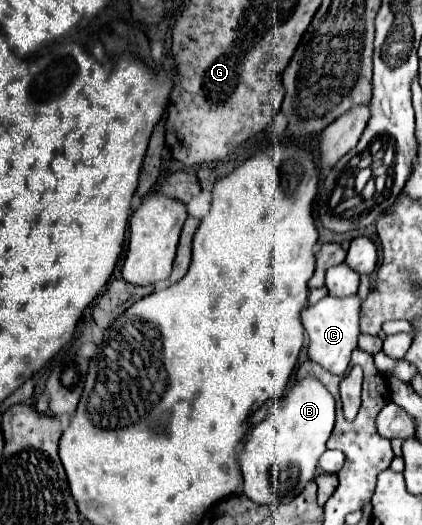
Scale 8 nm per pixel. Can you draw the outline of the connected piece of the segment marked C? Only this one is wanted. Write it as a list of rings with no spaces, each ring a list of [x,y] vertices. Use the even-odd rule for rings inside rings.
[[[353,294],[353,296],[325,296],[319,300],[315,306],[307,306],[301,312],[301,322],[303,328],[309,336],[309,346],[307,354],[311,362],[317,362],[331,374],[345,374],[349,366],[351,352],[357,348],[357,336],[359,336],[359,318],[361,318],[361,304],[363,300]]]

